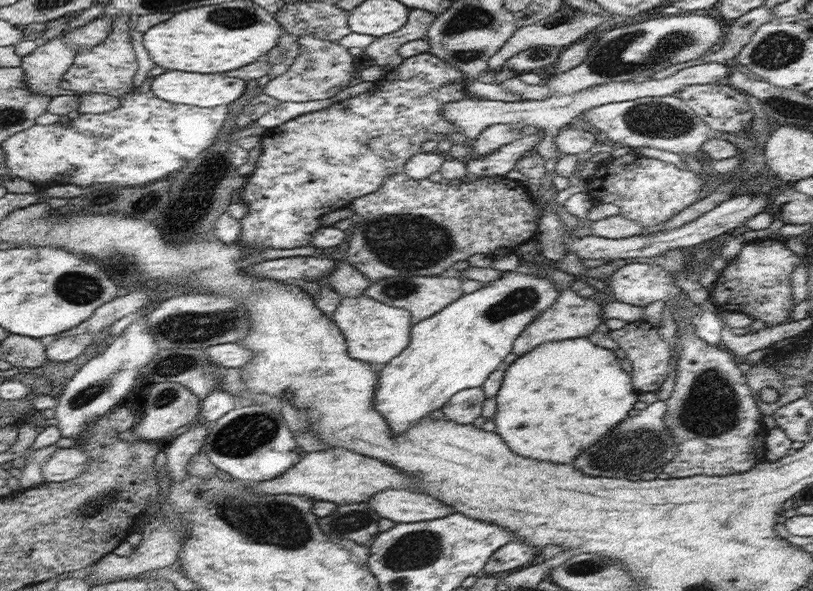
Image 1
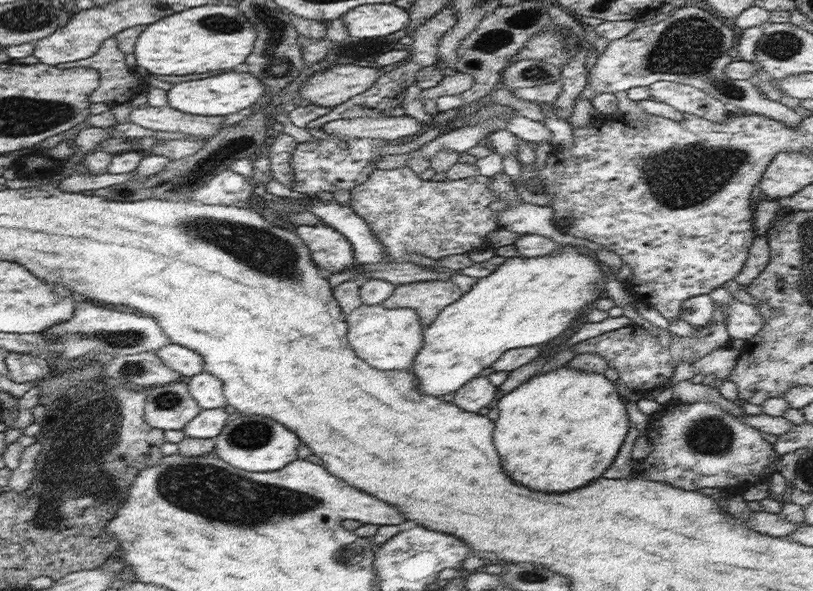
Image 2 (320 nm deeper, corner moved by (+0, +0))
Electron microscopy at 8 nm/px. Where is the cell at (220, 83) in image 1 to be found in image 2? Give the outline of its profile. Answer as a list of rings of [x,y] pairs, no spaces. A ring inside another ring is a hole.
[[[239,68],[239,72],[224,72],[202,80],[174,84],[167,91],[167,99],[169,105],[180,112],[202,116],[226,116],[252,106],[260,96],[264,95],[265,90],[265,84],[256,76],[240,72]]]

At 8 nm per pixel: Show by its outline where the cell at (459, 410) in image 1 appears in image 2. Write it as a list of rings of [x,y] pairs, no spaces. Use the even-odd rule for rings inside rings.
[[[477,376],[455,390],[453,402],[461,410],[478,413],[484,406],[495,404],[498,397],[498,387],[494,386],[489,377]]]

